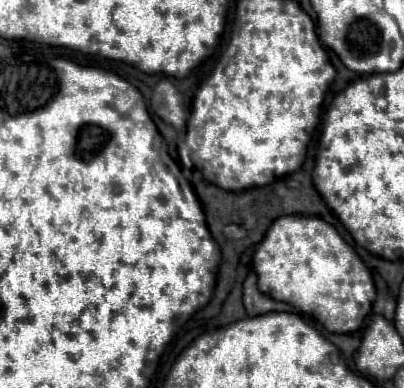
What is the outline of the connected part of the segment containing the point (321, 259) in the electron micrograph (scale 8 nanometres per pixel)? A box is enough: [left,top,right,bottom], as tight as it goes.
[253,214,375,332]

